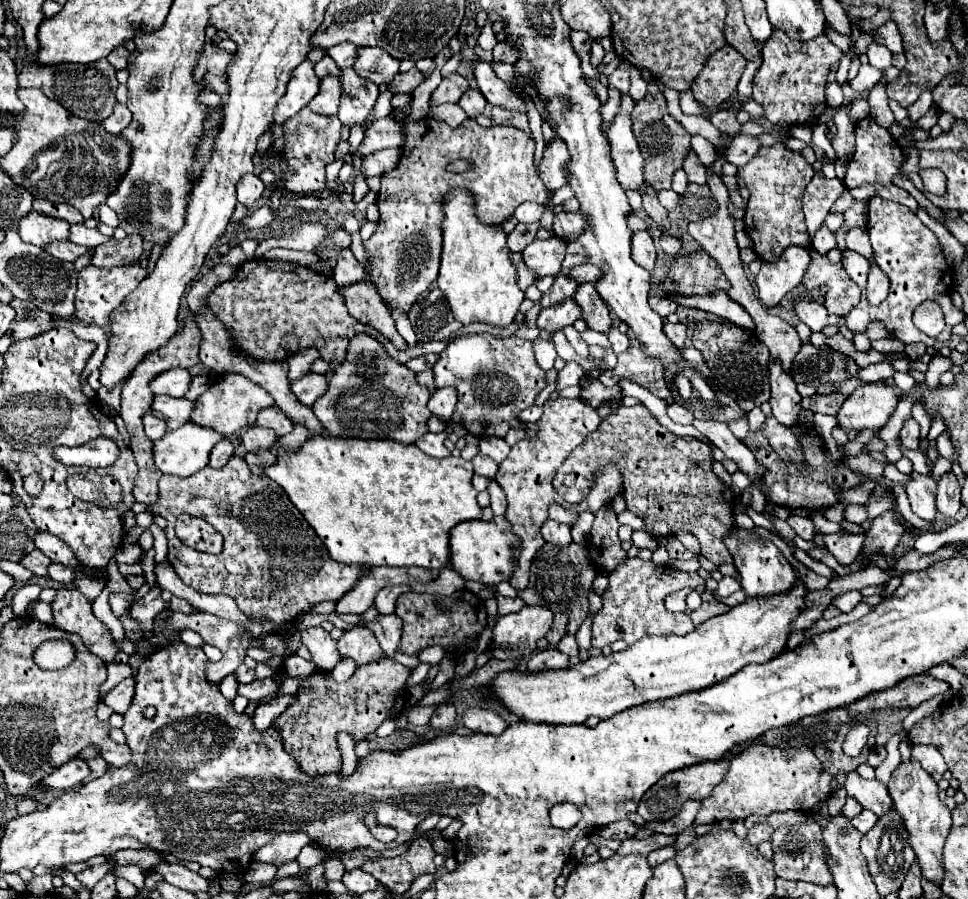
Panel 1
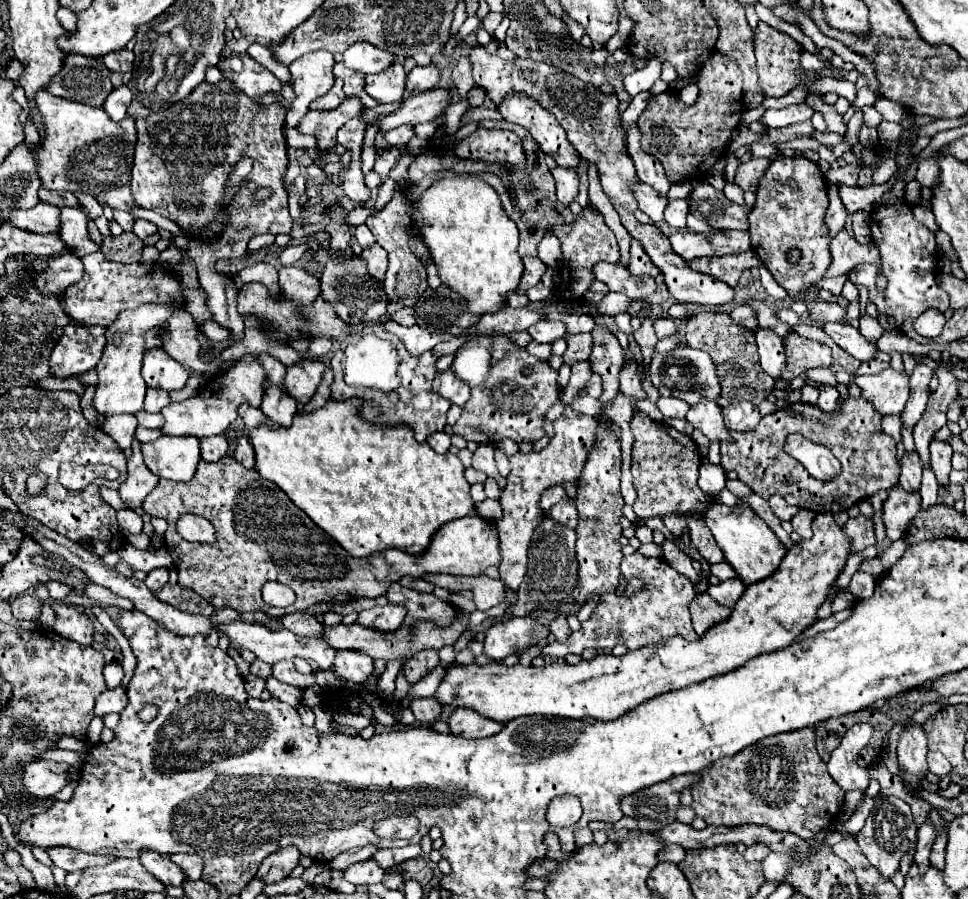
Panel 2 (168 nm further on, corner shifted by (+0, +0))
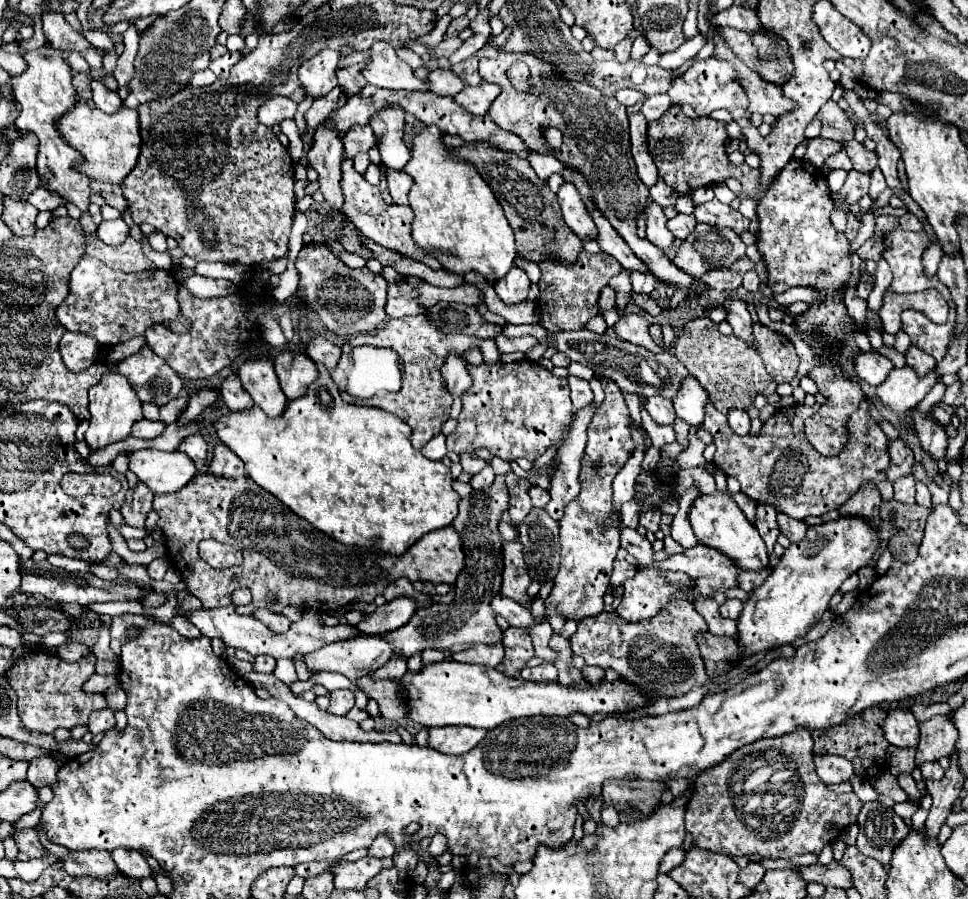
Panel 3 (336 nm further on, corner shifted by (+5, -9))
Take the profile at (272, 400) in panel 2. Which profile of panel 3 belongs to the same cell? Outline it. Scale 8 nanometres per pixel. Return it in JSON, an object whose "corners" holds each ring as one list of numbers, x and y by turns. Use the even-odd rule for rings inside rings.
{"corners":[[263,358,247,360,239,368,239,380,243,388,249,392,249,396,253,398,255,406,259,406,267,416,275,418,285,412,287,398,277,382,273,362]]}

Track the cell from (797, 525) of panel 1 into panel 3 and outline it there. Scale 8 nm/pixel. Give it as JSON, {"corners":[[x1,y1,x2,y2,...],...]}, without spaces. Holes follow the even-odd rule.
{"corners":[[779,514,779,516,777,516,777,522,779,522,781,532,783,532,791,542,801,542,801,540,805,538,807,528,809,528,803,520,795,520,795,518,785,516,785,514]]}

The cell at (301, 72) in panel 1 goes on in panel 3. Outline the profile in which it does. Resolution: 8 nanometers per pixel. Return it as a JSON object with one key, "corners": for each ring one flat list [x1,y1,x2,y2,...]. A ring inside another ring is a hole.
{"corners":[[325,50,319,52,319,56,313,56,311,60,303,62,299,68,299,86,305,92,305,96,317,100,319,96,325,96,331,92,331,88,337,86,335,70,337,70,339,54]]}

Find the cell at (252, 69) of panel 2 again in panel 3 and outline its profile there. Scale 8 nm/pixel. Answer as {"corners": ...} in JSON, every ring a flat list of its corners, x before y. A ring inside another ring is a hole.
{"corners":[[269,96,259,108,259,122,265,126,281,124,285,118,293,118,297,104,285,96]]}

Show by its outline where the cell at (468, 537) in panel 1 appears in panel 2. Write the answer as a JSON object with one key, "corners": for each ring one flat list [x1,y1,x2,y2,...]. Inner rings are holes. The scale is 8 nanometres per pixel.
{"corners":[[228,455,216,463,200,461,196,475,188,483,160,479,142,509,150,517,162,517,168,523,164,543,174,559,178,583,202,595,216,609,232,607,238,613,262,611,278,617,278,609,268,607,260,595,266,579,294,589,296,603,292,611,306,611,312,603,346,603,360,597,376,599,386,595,388,587,404,575,482,575,488,567,500,565,496,525,478,515,460,517,440,527,428,549,420,555,412,557,400,549,386,549,360,559,352,557,298,509,278,485,260,477,256,469,242,467],[186,513,208,519,216,529,216,541,202,545,182,539,176,523]]}

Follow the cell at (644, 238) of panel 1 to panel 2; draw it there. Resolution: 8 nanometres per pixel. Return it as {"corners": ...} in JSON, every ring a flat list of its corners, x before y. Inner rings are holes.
{"corners":[[632,239,628,271,630,271,632,275,650,275,650,277,658,277,658,275,660,275,658,267,648,259,648,255,646,255,644,249,640,247,640,243,636,243,636,239]]}

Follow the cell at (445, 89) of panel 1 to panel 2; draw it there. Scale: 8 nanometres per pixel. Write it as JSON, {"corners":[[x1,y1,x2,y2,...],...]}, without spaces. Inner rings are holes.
{"corners":[[446,89,436,91,424,91,424,95,414,95,406,99,400,109,384,115,380,121,376,121,378,131,386,133,398,125,418,125,436,119,448,105,450,93]]}

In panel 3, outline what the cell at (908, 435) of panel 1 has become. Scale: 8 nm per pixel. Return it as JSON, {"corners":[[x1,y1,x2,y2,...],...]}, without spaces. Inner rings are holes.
{"corners":[[911,346,905,358,907,358,907,366,913,368,917,376,927,376,927,372,935,368,935,360,929,354,925,354,923,350,919,350,917,346]]}

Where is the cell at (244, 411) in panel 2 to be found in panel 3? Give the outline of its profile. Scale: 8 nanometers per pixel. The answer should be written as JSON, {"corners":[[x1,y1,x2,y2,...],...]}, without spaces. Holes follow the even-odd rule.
{"corners":[[227,376,221,384,221,396,223,396,223,402,227,404,229,410,233,412,245,412,253,406,253,400,247,392,243,392,243,386,239,382,237,376]]}

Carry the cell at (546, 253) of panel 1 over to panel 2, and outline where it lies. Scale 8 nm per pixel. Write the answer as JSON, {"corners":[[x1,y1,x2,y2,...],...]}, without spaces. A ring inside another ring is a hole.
{"corners":[[522,257,522,261,524,261,524,273,522,273,518,289,526,291,526,289,534,287,536,283,540,283,540,279,546,271,546,265,538,257]]}

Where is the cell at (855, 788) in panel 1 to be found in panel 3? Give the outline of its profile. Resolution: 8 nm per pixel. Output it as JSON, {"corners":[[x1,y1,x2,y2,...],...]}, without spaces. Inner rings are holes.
{"corners":[[815,756,815,770,825,784,849,782,853,776,853,764,843,756]]}

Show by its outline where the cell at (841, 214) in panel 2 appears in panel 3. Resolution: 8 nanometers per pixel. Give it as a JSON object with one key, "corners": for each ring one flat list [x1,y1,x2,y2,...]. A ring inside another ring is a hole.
{"corners":[[851,170,843,188,837,192,837,200,835,200,835,208,841,212,849,212,853,204,857,204,861,200,863,194,869,192,869,174,861,174,857,170]]}

